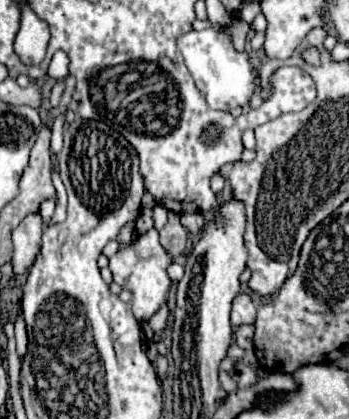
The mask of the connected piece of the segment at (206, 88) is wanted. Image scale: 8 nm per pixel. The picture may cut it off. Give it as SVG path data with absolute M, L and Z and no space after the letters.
M210 26L206 30L192 30L178 40L178 48L184 56L186 68L190 70L198 90L204 94L206 102L216 110L230 110L234 106L244 106L254 94L256 74L250 68L250 56L246 52L236 52L232 40L222 34L220 26Z

